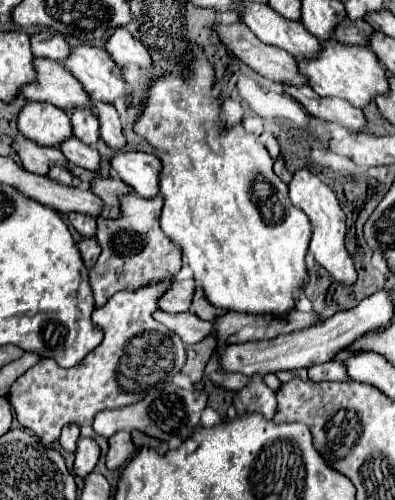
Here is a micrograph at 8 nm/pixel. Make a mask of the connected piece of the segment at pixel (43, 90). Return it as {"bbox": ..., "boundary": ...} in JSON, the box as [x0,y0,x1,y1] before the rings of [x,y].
{"bbox":[20,59,94,111],"boundary":[[[34,59],[34,67],[38,79],[24,85],[20,91],[28,101],[52,103],[62,111],[74,111],[80,107],[94,111],[88,93],[84,93],[84,87],[72,77],[72,73],[68,73],[68,69],[50,59]]]}

